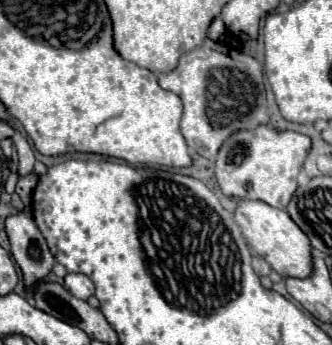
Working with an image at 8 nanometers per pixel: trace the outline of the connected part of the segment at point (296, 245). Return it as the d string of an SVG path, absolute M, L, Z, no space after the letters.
M240 200L234 210L234 220L238 222L248 246L262 256L282 278L296 276L306 278L312 272L312 246L308 236L294 224L286 210L268 206L260 200Z

